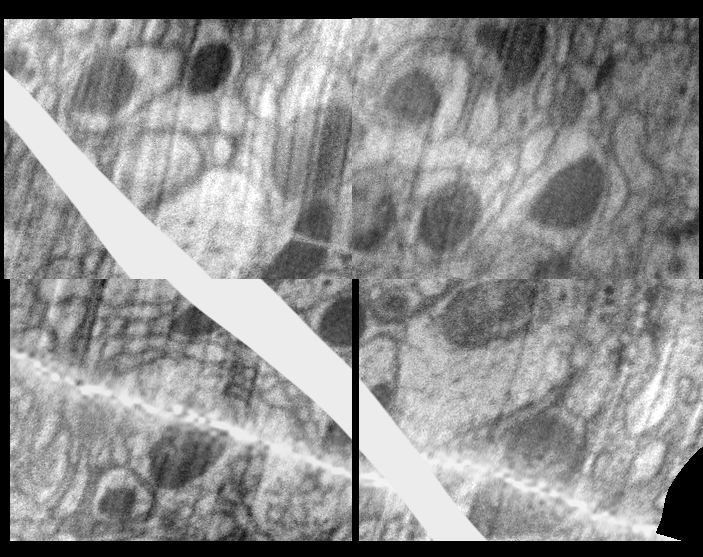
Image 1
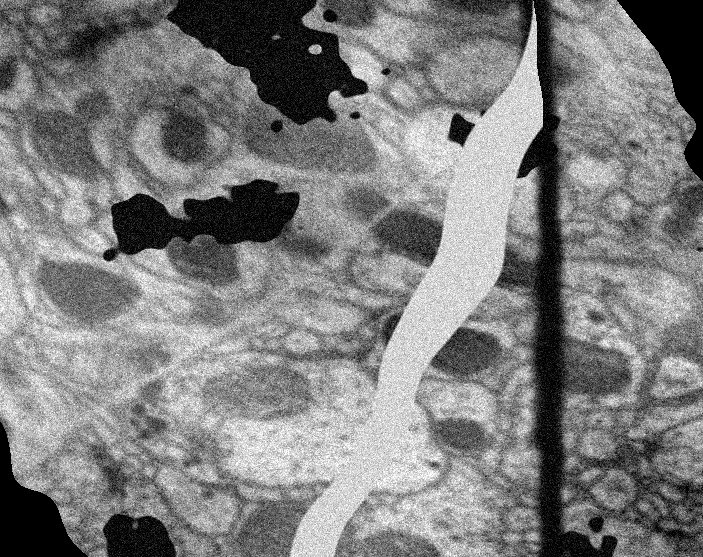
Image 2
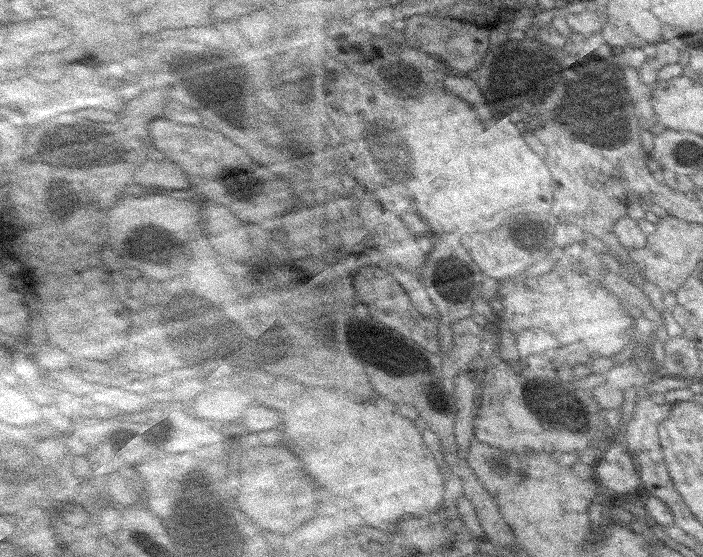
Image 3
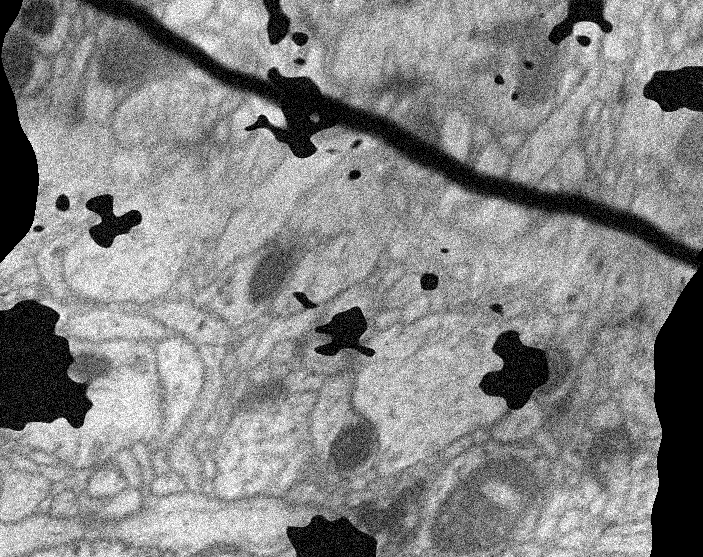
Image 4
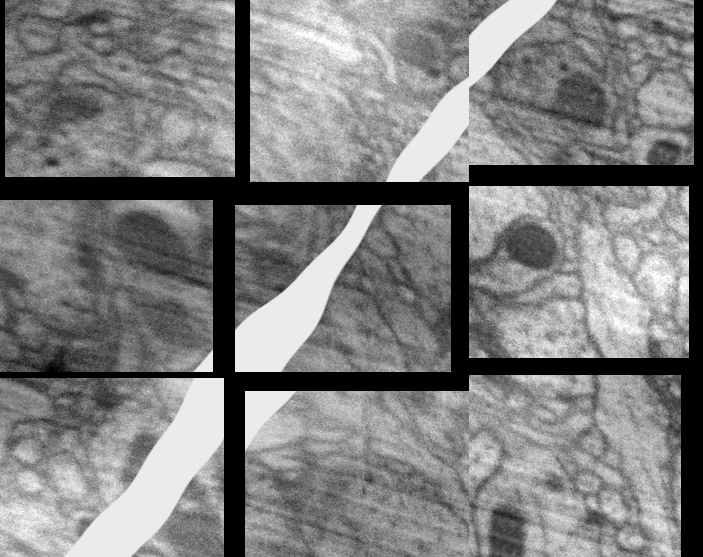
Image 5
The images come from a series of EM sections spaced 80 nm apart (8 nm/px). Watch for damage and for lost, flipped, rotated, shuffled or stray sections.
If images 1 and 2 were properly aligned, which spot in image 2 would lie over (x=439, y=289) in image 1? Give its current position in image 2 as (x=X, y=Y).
(x=295, y=350)

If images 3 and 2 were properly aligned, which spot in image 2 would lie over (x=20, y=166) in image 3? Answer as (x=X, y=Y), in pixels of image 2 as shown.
(x=42, y=86)

